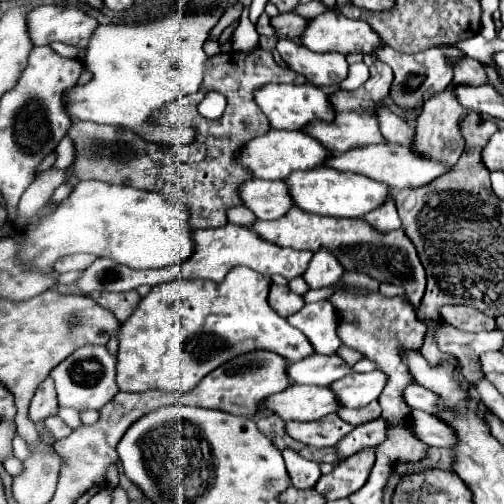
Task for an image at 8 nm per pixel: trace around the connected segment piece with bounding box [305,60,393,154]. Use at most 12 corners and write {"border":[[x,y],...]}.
{"border":[[375,60],[357,90],[331,96],[333,124],[305,132],[333,154],[381,144],[377,108],[393,70]]}

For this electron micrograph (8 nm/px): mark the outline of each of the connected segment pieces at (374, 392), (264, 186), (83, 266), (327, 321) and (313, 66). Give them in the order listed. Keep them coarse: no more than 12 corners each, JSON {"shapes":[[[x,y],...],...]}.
{"shapes":[[[381,370],[345,376],[331,388],[347,408],[377,400],[387,384]],[[249,180],[243,204],[259,220],[277,220],[293,208],[283,180]],[[71,254],[57,260],[59,274],[69,270],[87,270],[95,256]],[[329,300],[305,304],[287,322],[335,354],[341,318]],[[287,38],[277,52],[293,72],[319,88],[339,86],[349,64]]]}

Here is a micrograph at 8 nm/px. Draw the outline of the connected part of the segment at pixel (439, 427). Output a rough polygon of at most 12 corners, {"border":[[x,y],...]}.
{"border":[[413,410],[413,430],[429,446],[455,448],[447,422]]}

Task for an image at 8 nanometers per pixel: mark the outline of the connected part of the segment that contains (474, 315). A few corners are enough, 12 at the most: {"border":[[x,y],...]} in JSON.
{"border":[[445,306],[447,324],[463,332],[495,330],[489,318],[471,306]]}

